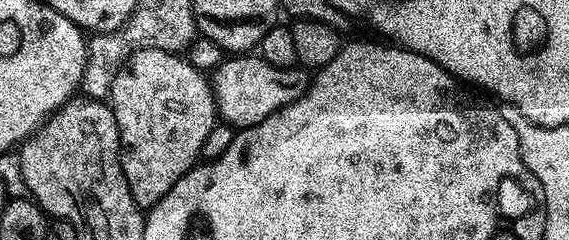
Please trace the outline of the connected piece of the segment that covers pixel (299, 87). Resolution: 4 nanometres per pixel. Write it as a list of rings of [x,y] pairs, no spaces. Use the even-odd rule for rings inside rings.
[[[232,54],[211,73],[210,83],[216,99],[216,111],[219,119],[225,124],[231,124],[233,129],[239,130],[249,128],[266,118],[270,118],[276,112],[281,112],[288,104],[302,98],[308,89],[310,76],[300,66],[276,68],[270,62],[263,60],[259,54]]]

